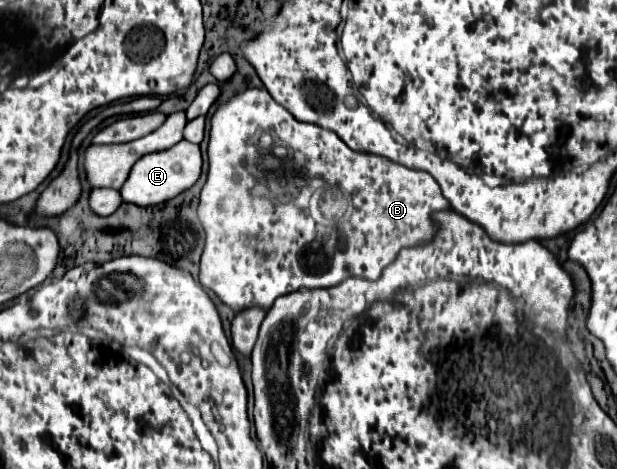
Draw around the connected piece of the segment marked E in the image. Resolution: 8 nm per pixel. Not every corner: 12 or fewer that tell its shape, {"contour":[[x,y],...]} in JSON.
{"contour":[[188,140],[142,156],[120,194],[136,206],[162,204],[202,174]]}

